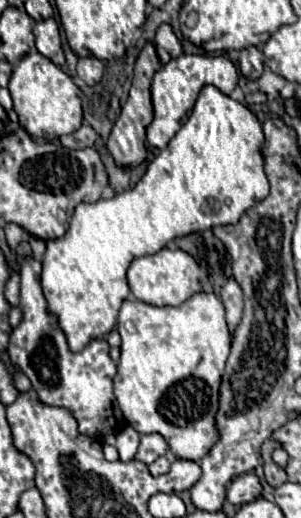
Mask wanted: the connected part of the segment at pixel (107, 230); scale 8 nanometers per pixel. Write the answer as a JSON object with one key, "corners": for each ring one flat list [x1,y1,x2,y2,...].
{"corners":[[205,86,195,102,189,120,171,138,155,160,147,166,143,178,131,188,113,198,97,200,93,204,79,204,71,216,65,236,47,242,43,256,41,286,49,302,49,310,57,314,61,330,69,340,73,352,81,350,89,340,101,338,115,328,119,308,129,298,127,268,135,258,155,254,167,242,205,232,215,226,237,224,245,210,261,202,269,194,269,180,265,176,265,158,261,156,265,136,261,122,241,102,235,102,215,86]]}

